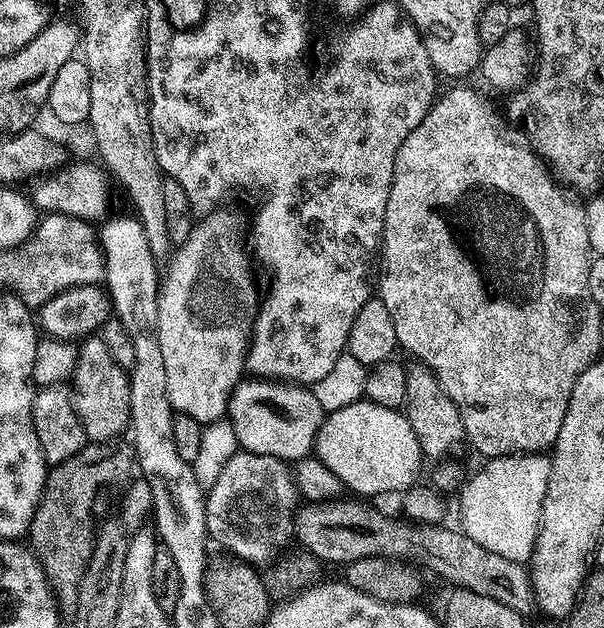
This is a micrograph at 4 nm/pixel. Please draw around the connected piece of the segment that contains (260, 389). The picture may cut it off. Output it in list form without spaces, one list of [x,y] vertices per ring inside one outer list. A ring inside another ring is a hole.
[[[246,377],[229,395],[226,417],[234,429],[237,446],[260,456],[274,456],[292,463],[307,458],[326,412],[311,388],[292,381]]]

